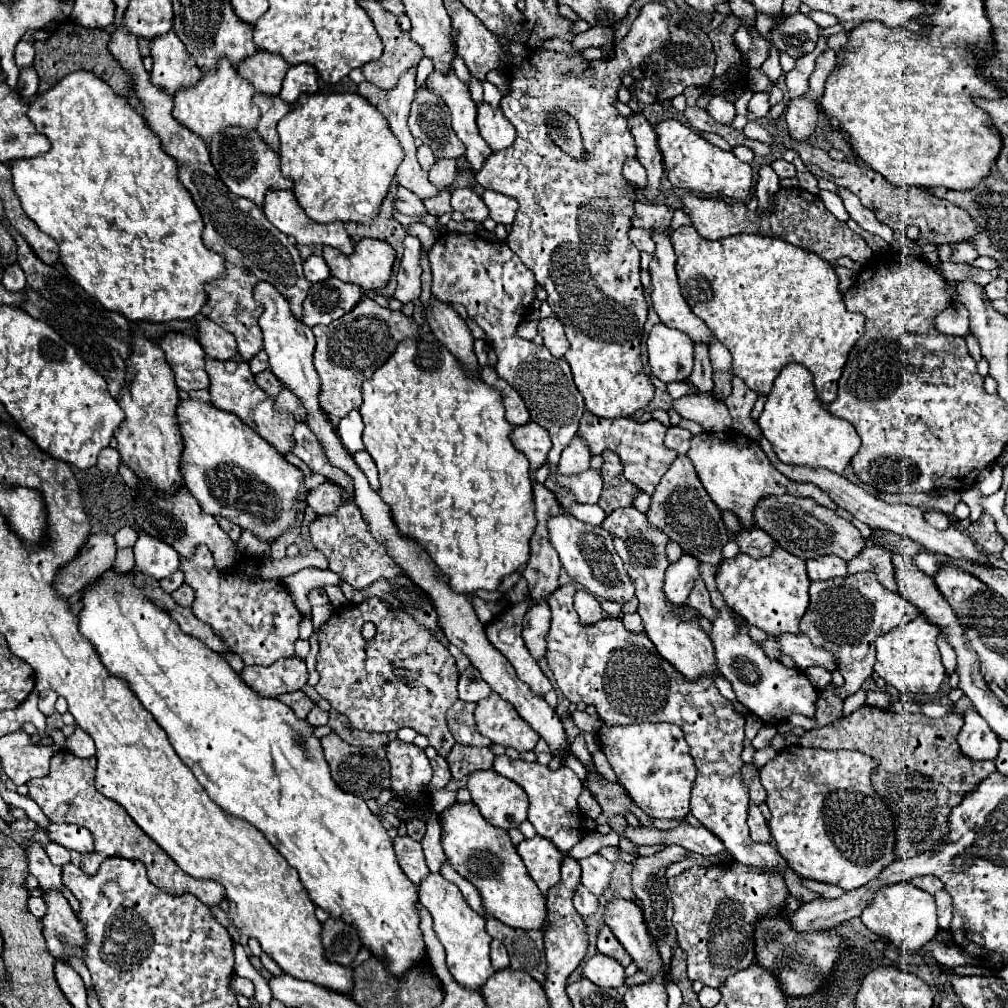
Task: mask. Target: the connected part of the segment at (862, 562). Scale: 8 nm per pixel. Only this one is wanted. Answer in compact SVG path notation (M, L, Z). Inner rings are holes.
M865 547L861 555L847 563L849 575L855 575L859 571L873 571L883 587L887 587L889 591L897 591L895 567L887 549L883 551L883 547Z

